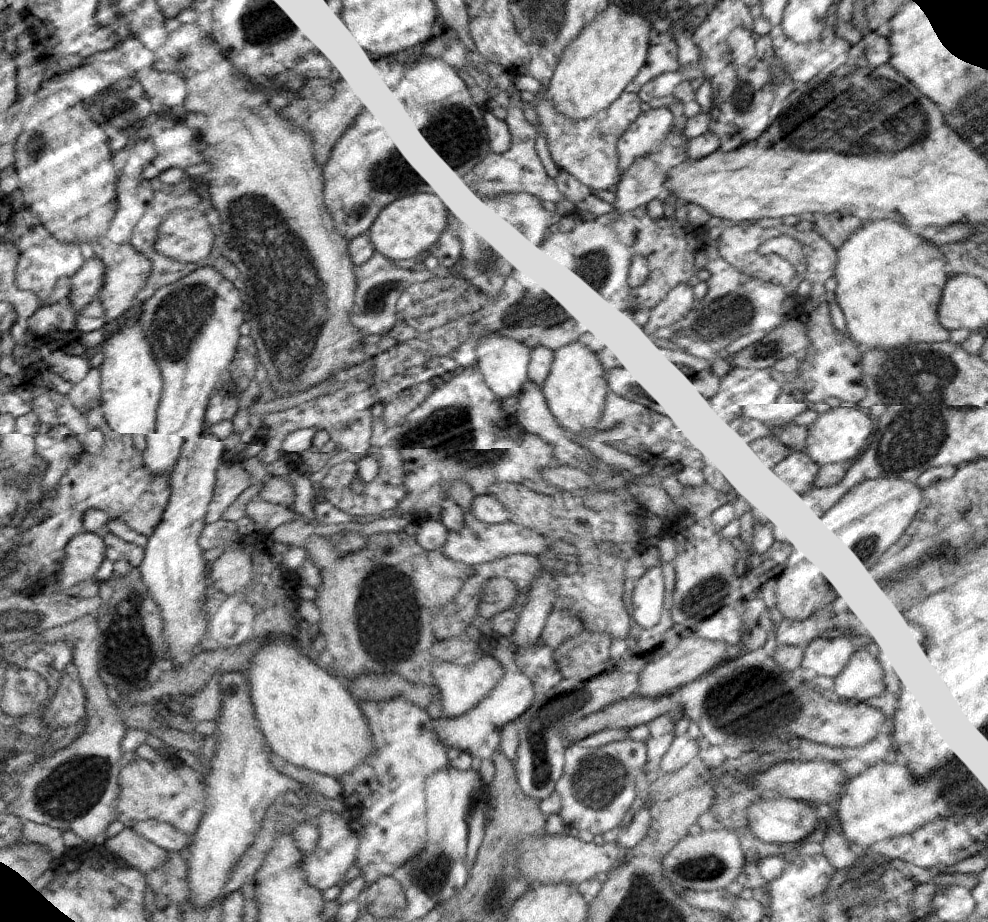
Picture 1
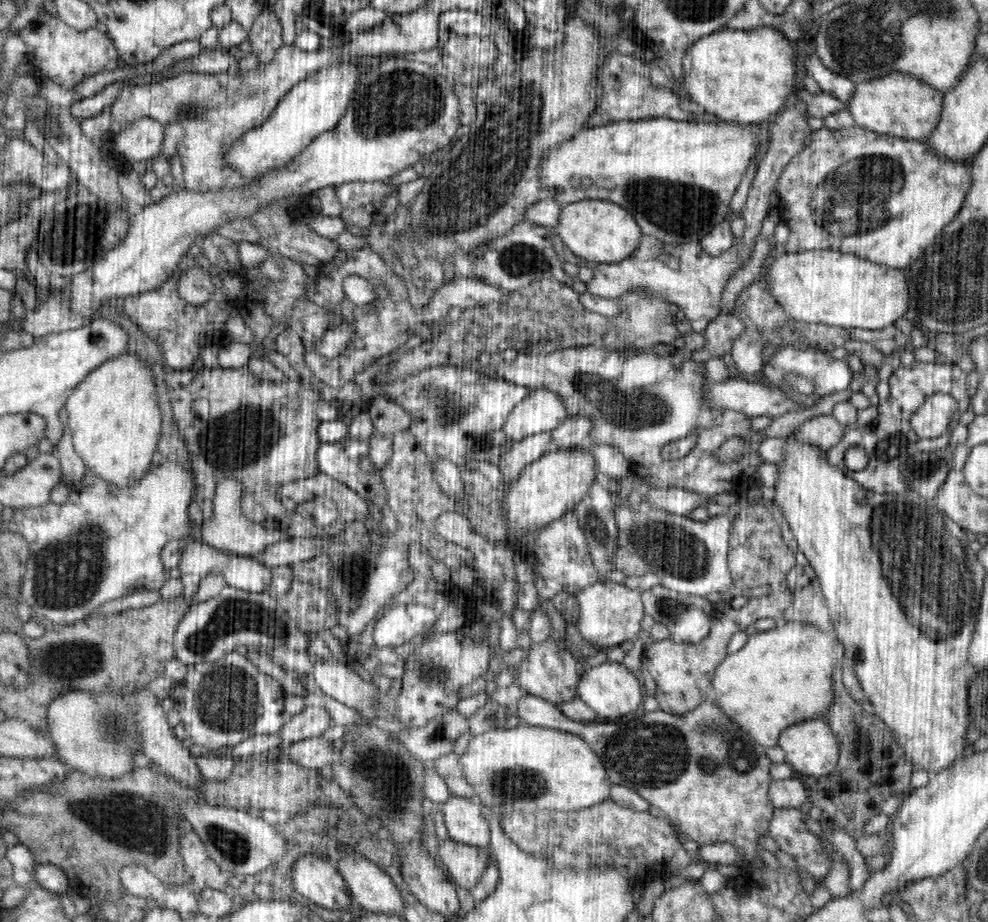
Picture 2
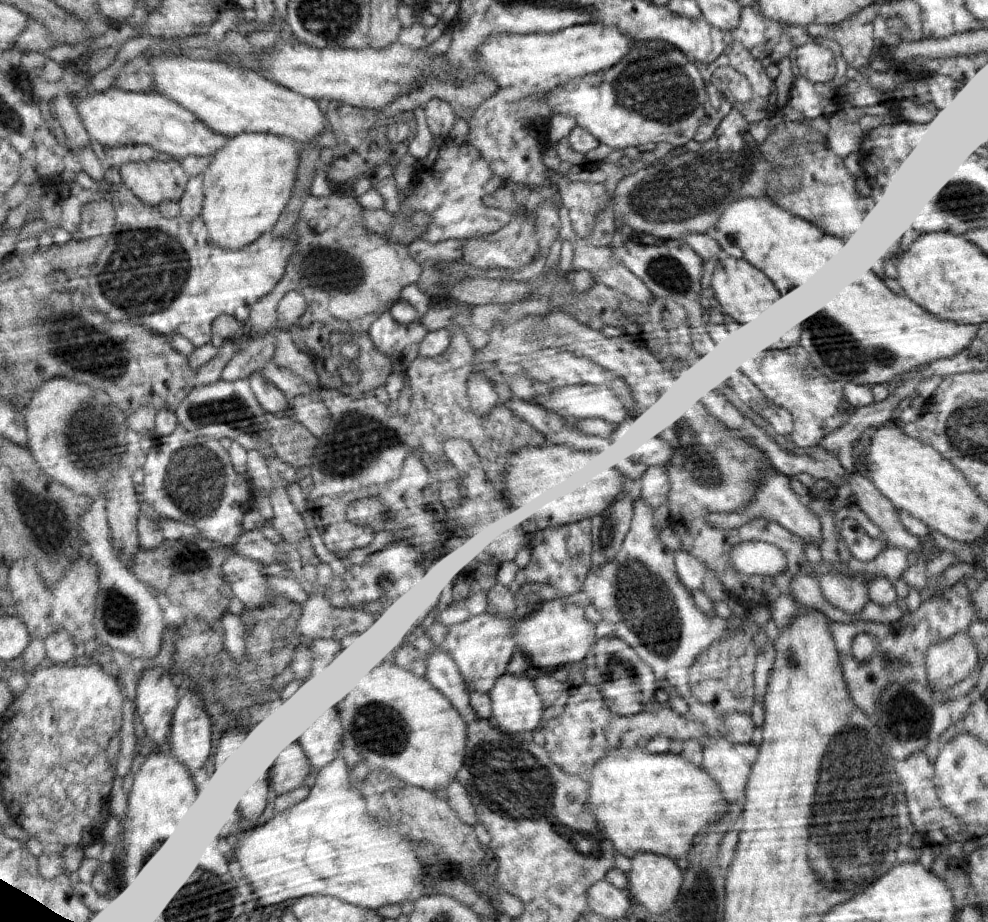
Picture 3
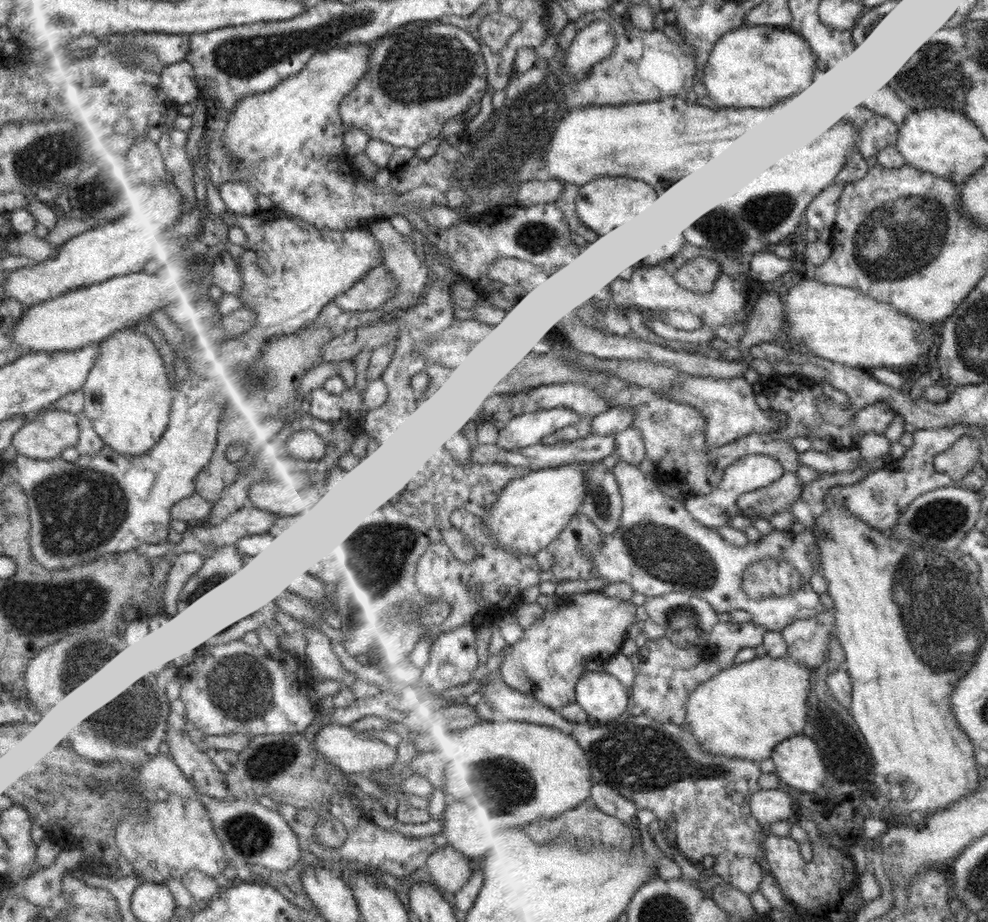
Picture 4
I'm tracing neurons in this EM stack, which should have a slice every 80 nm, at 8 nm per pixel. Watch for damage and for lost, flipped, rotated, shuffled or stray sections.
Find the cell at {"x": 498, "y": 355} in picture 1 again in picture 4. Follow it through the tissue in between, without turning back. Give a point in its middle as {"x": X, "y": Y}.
{"x": 527, "y": 430}

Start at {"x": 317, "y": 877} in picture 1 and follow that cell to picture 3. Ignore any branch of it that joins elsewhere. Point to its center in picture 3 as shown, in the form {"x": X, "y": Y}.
{"x": 151, "y": 183}

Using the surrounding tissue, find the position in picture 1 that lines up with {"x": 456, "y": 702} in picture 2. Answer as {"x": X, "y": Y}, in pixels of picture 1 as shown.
{"x": 738, "y": 595}

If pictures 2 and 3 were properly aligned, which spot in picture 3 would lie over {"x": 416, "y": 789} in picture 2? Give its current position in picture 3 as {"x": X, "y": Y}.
{"x": 290, "y": 661}

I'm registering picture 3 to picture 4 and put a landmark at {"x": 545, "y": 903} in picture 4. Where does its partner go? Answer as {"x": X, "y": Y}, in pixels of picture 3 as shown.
{"x": 345, "y": 859}

